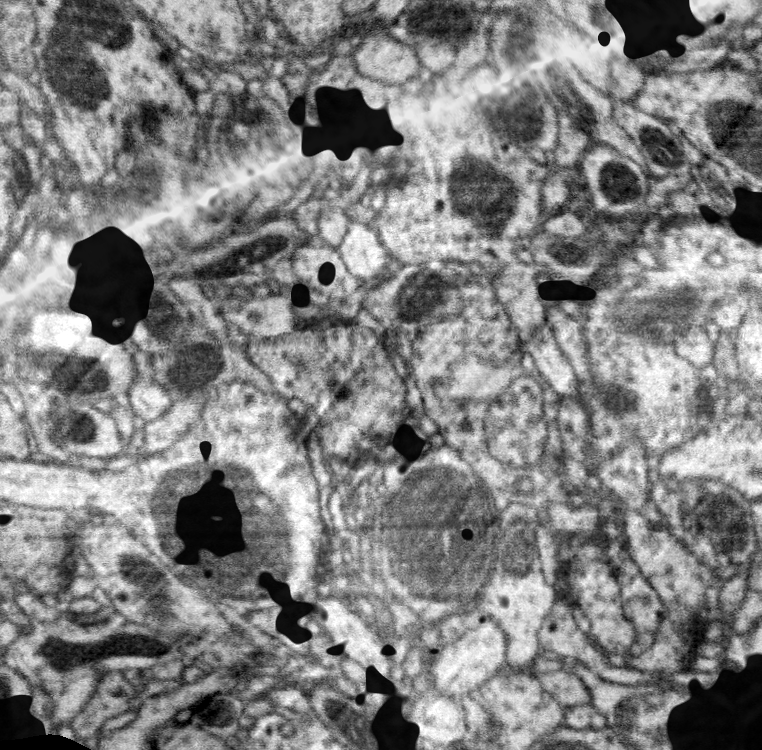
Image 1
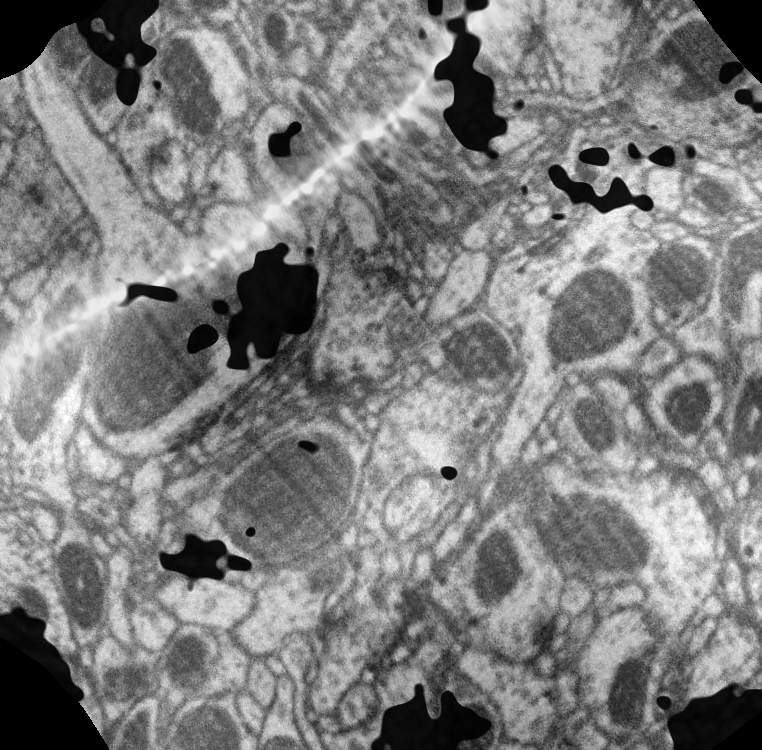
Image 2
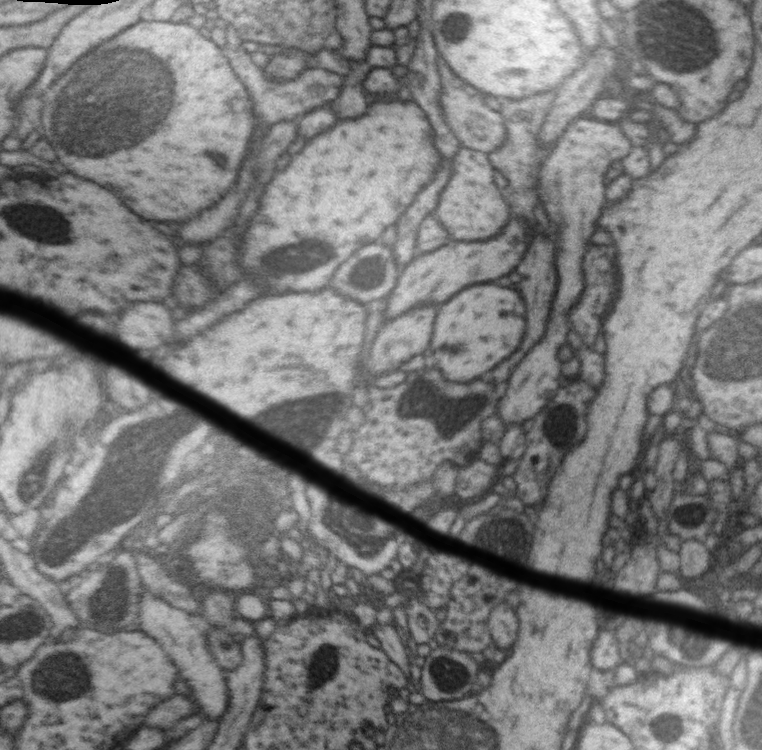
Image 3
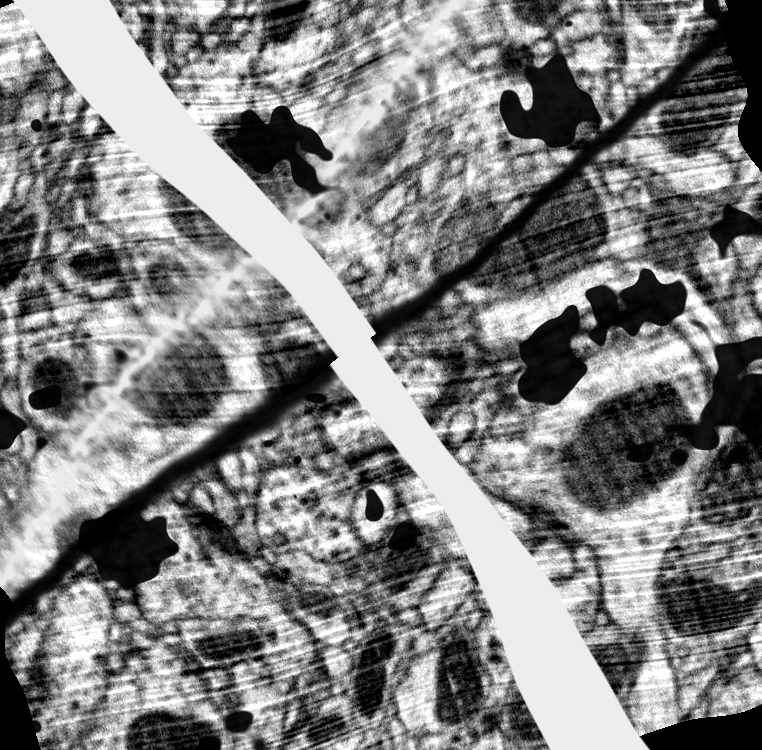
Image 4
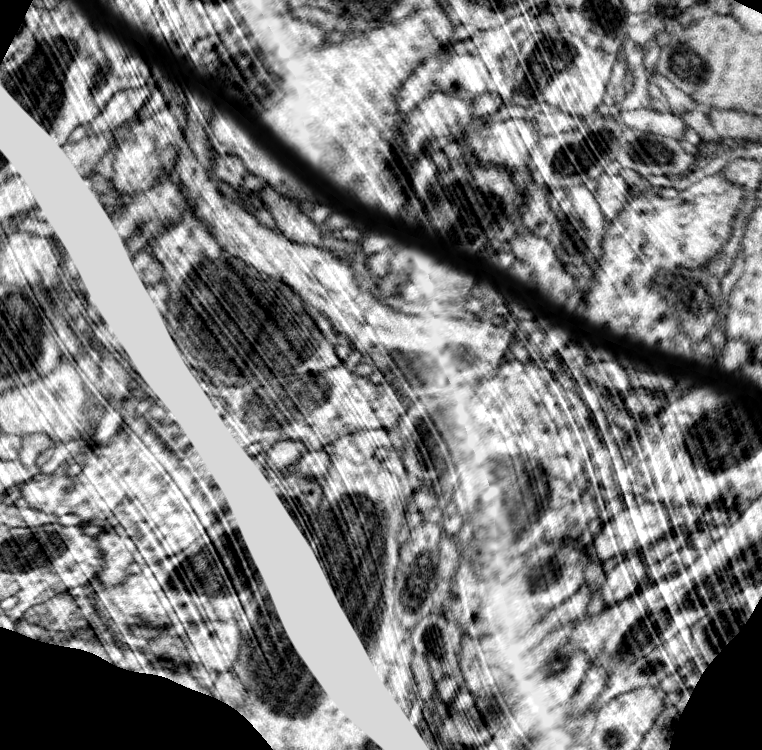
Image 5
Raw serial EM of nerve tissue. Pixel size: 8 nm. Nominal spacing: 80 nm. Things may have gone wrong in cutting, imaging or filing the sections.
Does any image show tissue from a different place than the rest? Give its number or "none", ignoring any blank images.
3

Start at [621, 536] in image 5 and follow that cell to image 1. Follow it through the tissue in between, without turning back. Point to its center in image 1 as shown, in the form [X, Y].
[378, 56]

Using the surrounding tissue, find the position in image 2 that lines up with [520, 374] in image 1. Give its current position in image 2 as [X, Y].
[464, 471]

